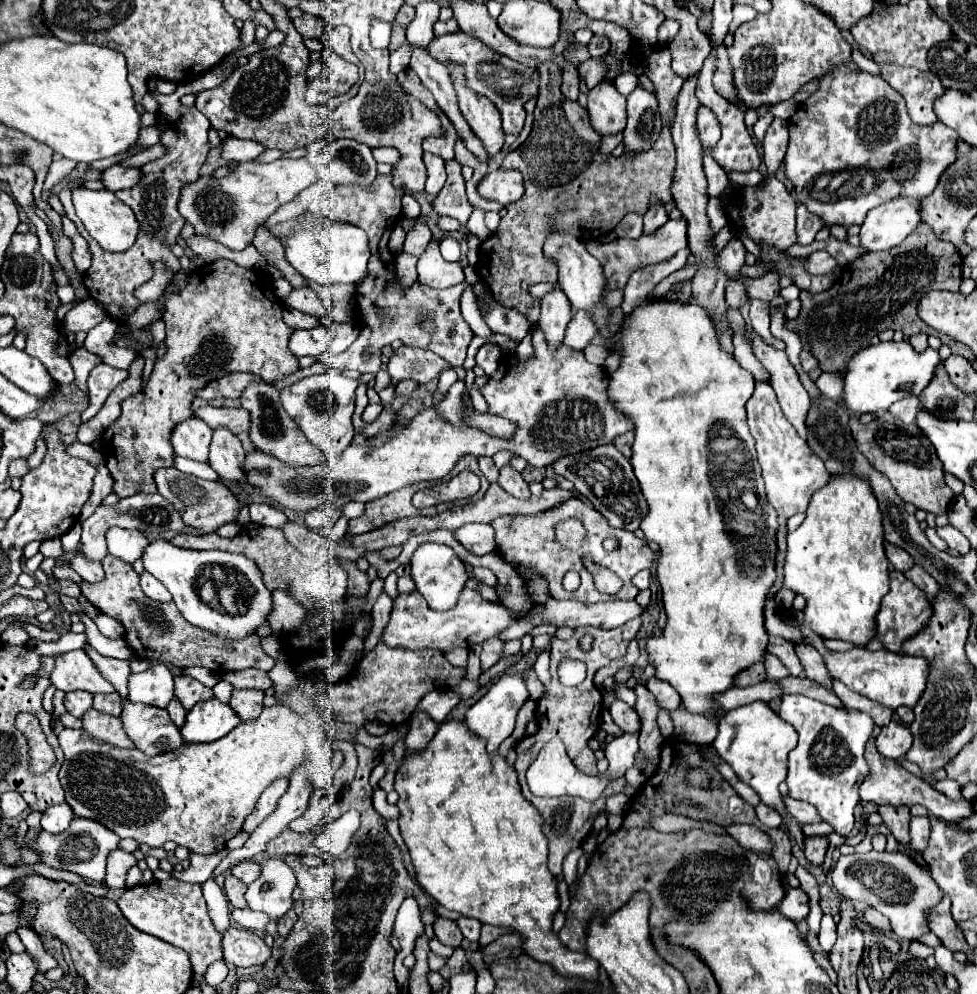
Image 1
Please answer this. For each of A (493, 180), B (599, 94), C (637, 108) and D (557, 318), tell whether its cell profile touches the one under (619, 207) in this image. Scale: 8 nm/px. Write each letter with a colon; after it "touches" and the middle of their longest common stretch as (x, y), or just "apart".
A: touches (523, 183)
B: touches (590, 123)
C: touches (660, 132)
D: touches (539, 311)

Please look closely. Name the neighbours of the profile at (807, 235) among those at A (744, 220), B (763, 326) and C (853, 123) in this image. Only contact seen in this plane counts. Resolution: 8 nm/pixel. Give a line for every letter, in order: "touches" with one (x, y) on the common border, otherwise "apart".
A: touches (795, 223)
B: apart
C: touches (812, 212)

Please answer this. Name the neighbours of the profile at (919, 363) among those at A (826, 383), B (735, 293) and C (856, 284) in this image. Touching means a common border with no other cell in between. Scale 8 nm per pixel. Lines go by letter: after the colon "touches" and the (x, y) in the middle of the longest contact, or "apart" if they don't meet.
A: touches (841, 387)
B: apart
C: touches (852, 356)

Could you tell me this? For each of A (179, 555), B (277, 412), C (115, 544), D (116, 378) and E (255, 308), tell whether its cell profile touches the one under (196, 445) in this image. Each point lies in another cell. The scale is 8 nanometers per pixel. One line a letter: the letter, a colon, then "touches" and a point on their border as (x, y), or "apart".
A: apart
B: apart
C: apart
D: apart
E: touches (172, 432)

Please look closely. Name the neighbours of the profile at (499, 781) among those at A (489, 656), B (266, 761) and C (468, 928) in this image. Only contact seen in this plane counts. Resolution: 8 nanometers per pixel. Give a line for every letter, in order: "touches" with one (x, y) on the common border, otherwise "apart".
A: apart
B: apart
C: touches (473, 918)

